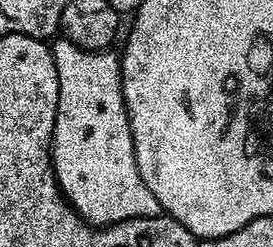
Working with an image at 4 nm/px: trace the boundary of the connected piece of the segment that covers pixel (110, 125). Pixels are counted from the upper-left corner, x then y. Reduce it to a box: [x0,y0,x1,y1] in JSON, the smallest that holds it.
[50,38,159,226]

